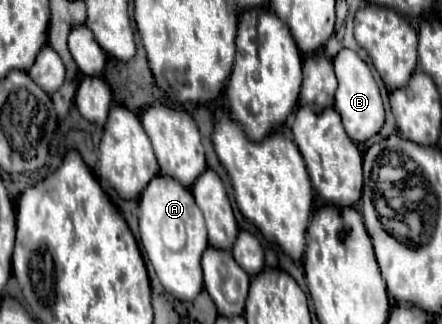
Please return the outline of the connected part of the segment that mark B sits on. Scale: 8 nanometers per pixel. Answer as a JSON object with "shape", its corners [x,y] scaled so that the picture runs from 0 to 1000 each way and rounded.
{"shape":[[[776,148],[753,179],[753,204],[758,204],[762,247],[767,247],[767,265],[758,284],[758,340],[771,352],[776,389],[781,389],[781,407],[790,414],[790,426],[803,438],[826,438],[830,426],[853,414],[871,377],[871,333],[867,333],[857,265],[844,241],[835,198],[808,160],[799,160],[790,148]]]}

